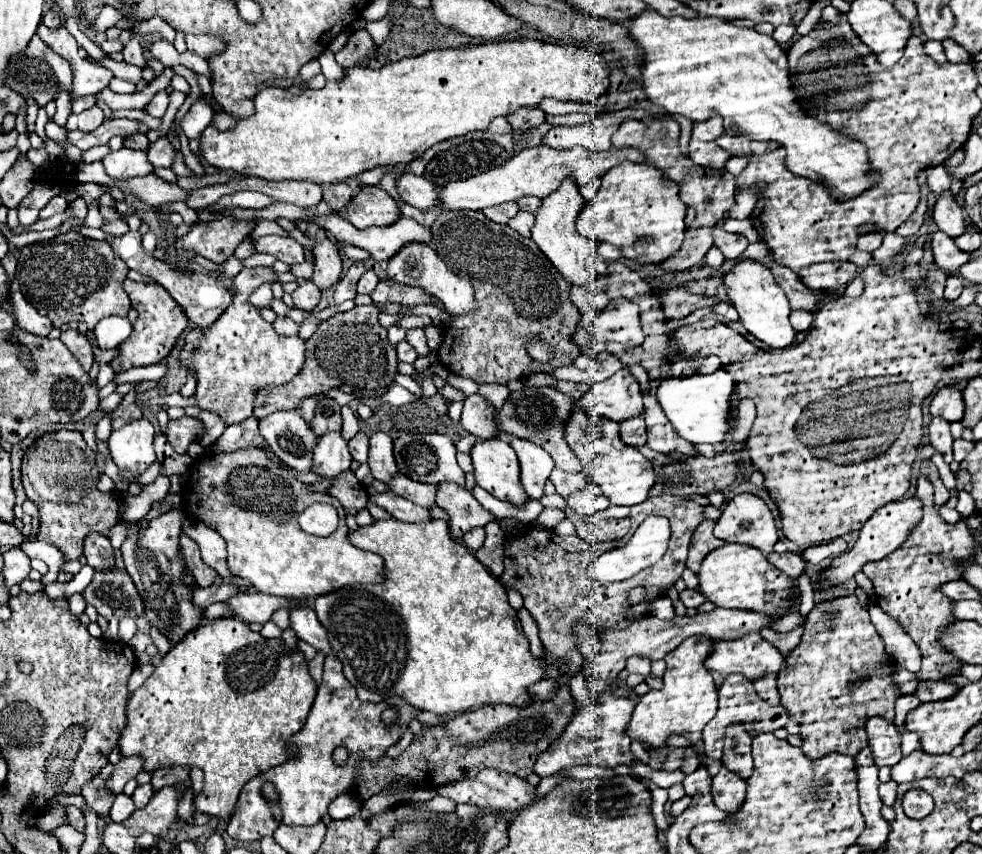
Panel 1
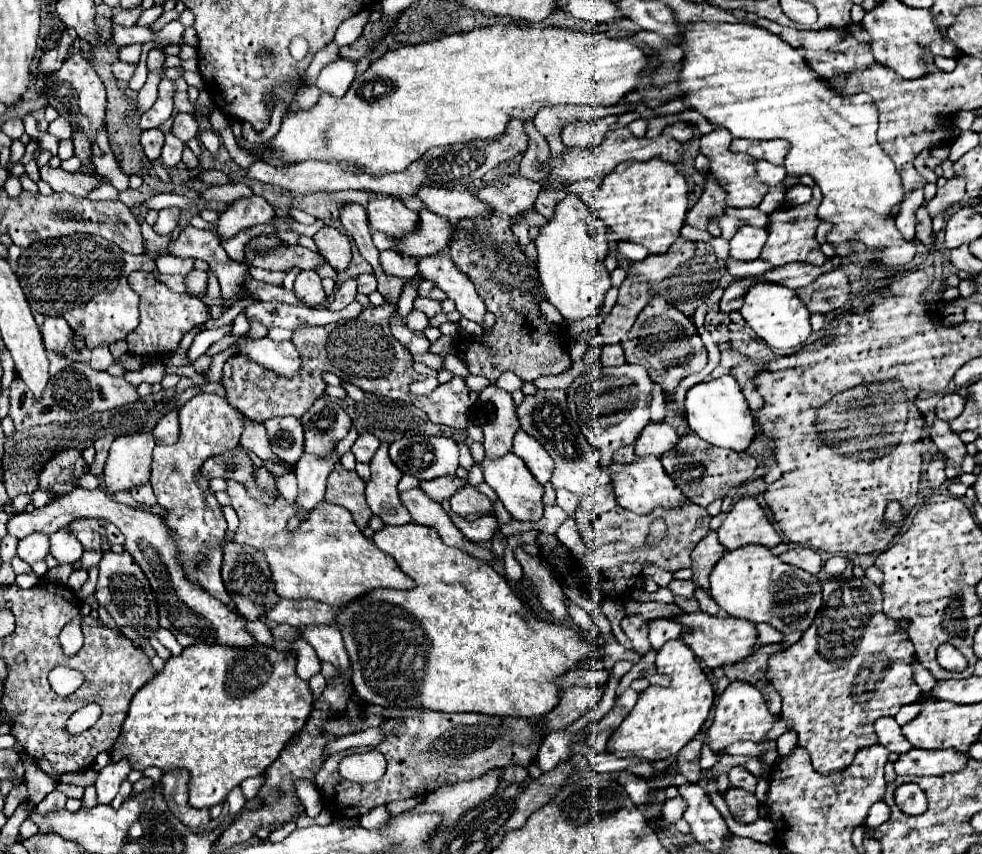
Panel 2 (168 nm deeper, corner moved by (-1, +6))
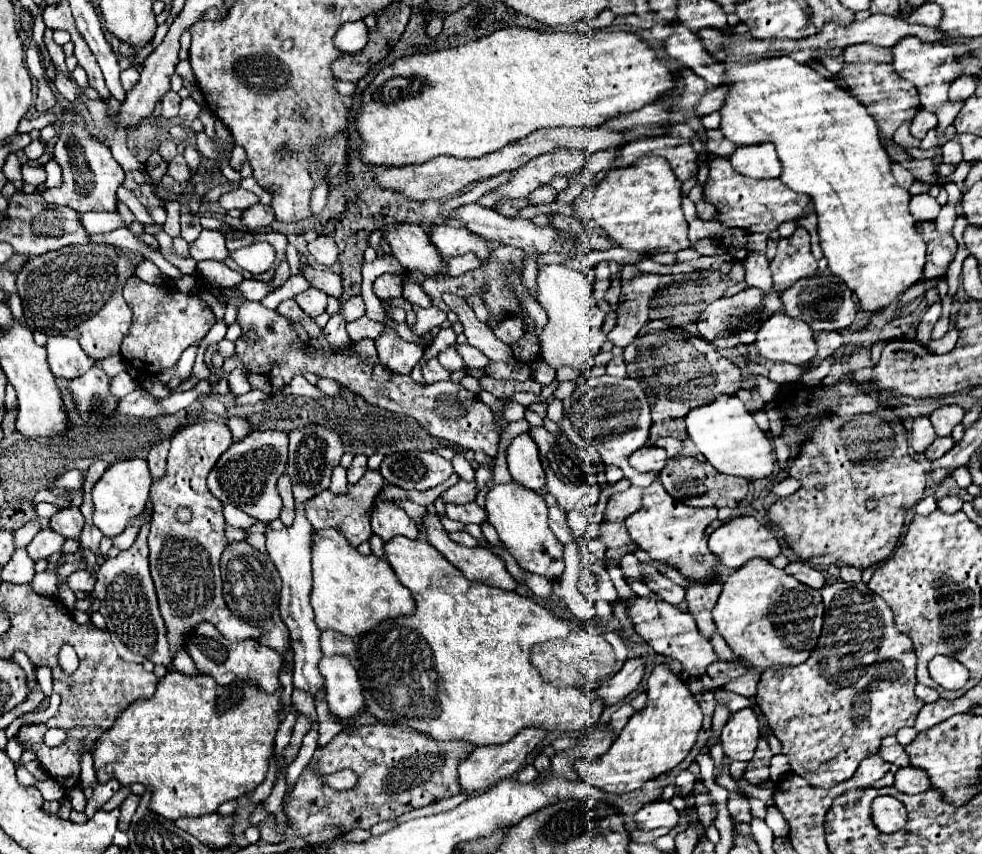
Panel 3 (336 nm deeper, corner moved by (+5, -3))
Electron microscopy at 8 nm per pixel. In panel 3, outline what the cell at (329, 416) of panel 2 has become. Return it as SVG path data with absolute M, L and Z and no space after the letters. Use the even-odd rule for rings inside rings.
M312 423L312 425L306 425L306 427L292 429L292 433L290 433L290 455L288 455L286 473L292 479L294 497L298 501L308 501L316 493L328 489L330 487L332 467L336 467L340 463L342 453L344 453L344 445L342 445L340 435L334 429L330 429L328 425Z

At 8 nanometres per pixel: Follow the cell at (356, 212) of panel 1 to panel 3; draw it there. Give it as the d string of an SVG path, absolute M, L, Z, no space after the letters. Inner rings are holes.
M396 223L386 225L382 239L392 247L392 255L406 271L422 271L426 277L436 277L442 271L442 257L428 241L426 231L420 225Z

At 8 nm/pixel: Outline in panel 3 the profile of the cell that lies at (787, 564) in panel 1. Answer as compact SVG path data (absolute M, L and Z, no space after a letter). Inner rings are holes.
M804 561L788 563L788 565L784 567L784 571L786 571L788 575L792 575L794 579L798 579L800 583L812 587L812 589L822 589L822 585L824 585L824 575L822 575L822 571L816 569L816 567L812 567L812 565L808 565L808 563L804 563Z

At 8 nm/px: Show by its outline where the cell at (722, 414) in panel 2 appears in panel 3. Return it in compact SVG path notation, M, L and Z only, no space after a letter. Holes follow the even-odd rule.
M718 395L712 403L690 409L684 421L688 435L698 447L698 451L720 473L746 479L764 479L772 473L772 445L766 433L760 431L754 423L752 413L748 413L748 409L744 407L744 401L740 401L736 395Z

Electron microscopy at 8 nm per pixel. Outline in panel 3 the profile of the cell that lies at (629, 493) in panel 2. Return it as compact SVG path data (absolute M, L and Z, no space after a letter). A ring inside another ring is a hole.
M652 481L648 487L644 487L642 493L642 507L628 515L624 519L624 525L630 533L630 537L638 543L640 549L648 551L652 559L660 561L666 567L678 569L686 581L704 581L704 577L716 577L716 557L712 557L708 545L706 545L706 537L704 537L704 529L716 519L718 509L716 507L704 507L704 509L694 509L688 507L686 503L674 499L668 495L668 491L660 485L660 481Z

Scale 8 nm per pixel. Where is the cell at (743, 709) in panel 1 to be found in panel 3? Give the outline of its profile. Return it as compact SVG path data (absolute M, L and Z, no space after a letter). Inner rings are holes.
M746 707L730 715L722 729L722 749L728 759L750 761L760 737L760 725L756 713Z

